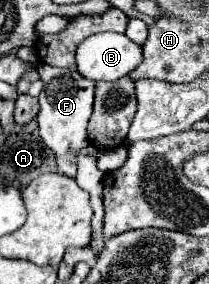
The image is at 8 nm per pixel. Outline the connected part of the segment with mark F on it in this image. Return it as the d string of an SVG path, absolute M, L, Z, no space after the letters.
M41 64L37 68L41 82L43 82L43 90L39 94L39 136L43 140L43 144L55 154L57 160L57 168L61 174L75 178L77 174L77 154L73 154L73 150L83 150L89 140L87 140L87 122L89 116L93 112L93 94L95 94L95 82L83 78L79 72L67 70L67 68L55 68L55 66L47 66Z

